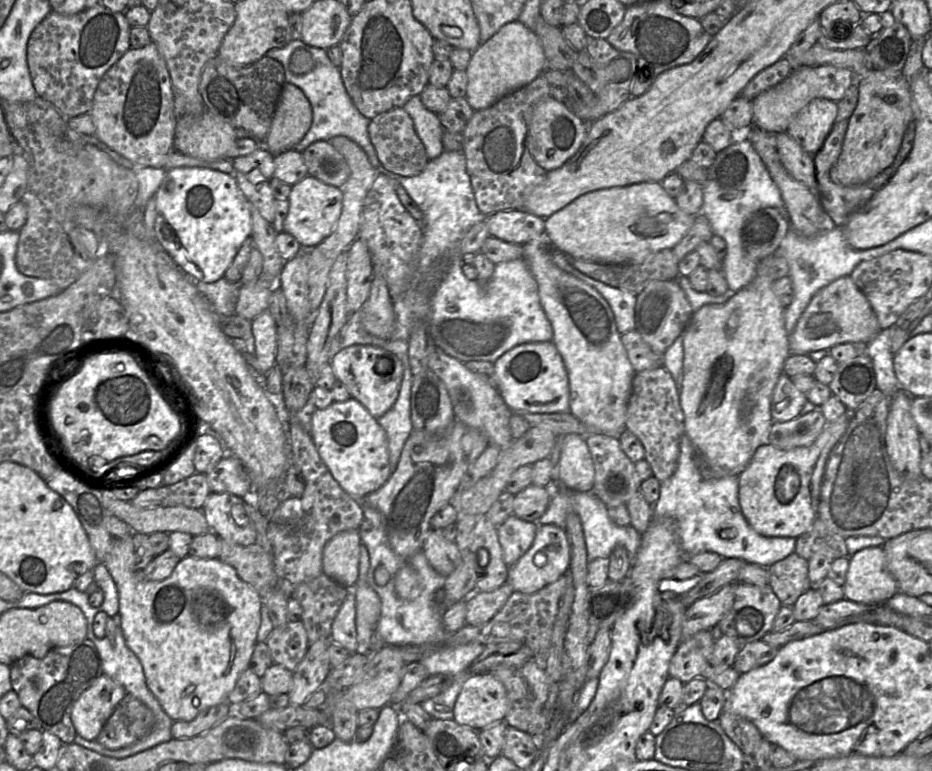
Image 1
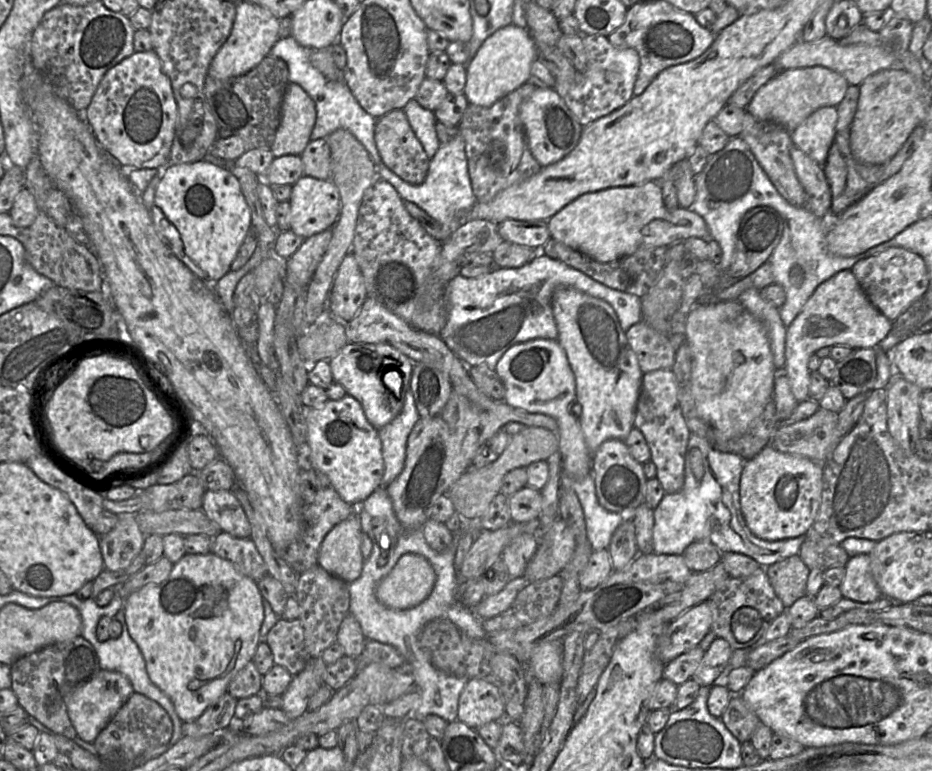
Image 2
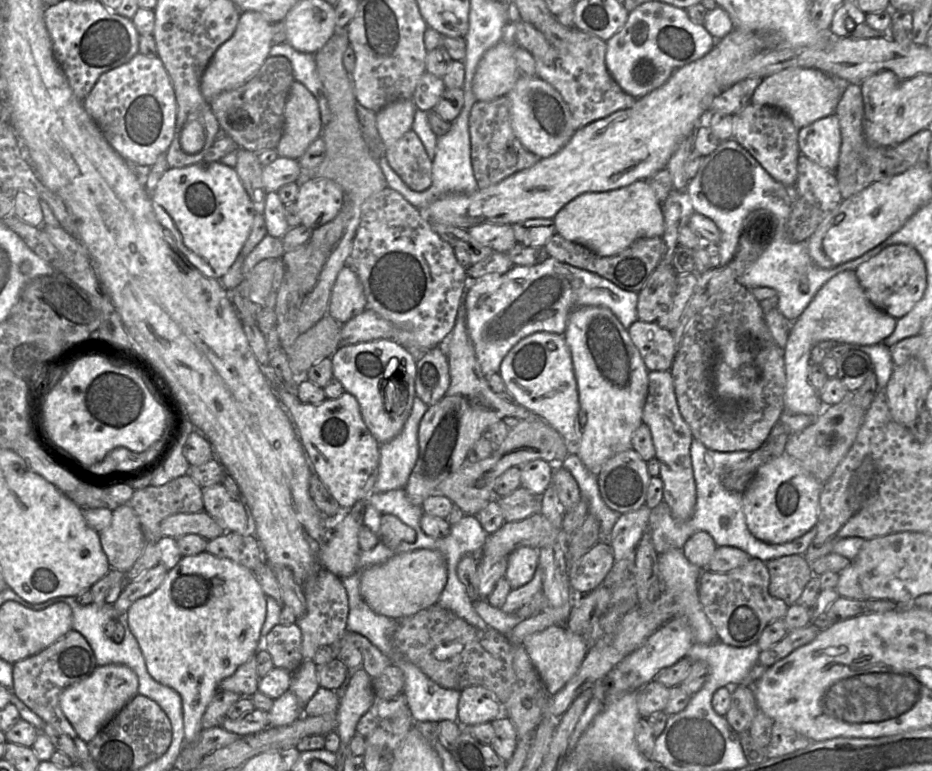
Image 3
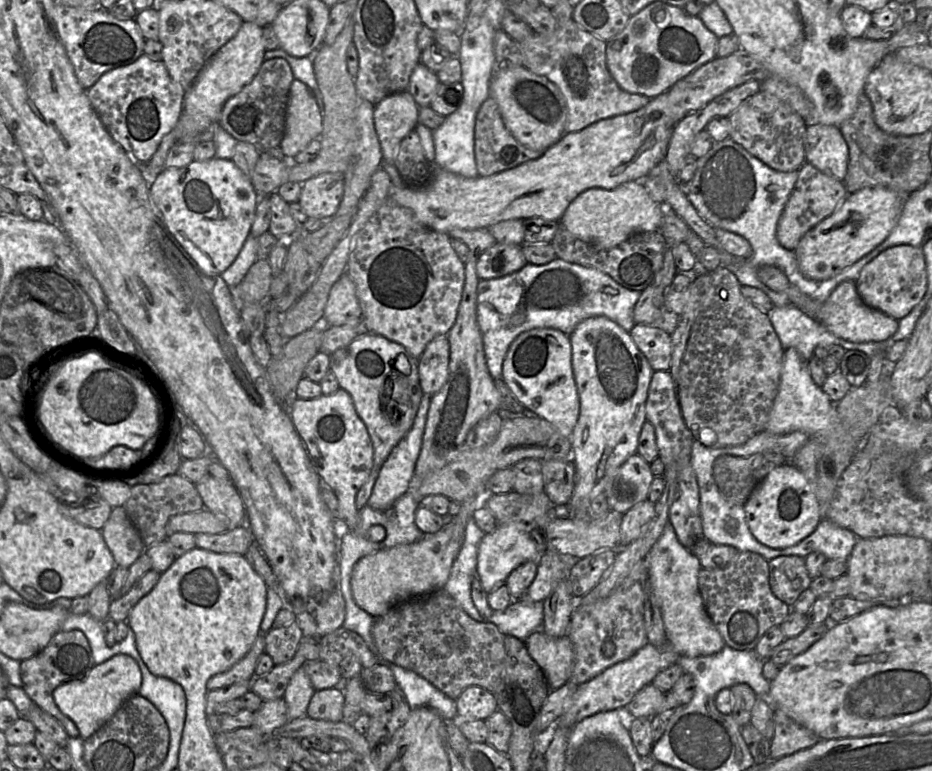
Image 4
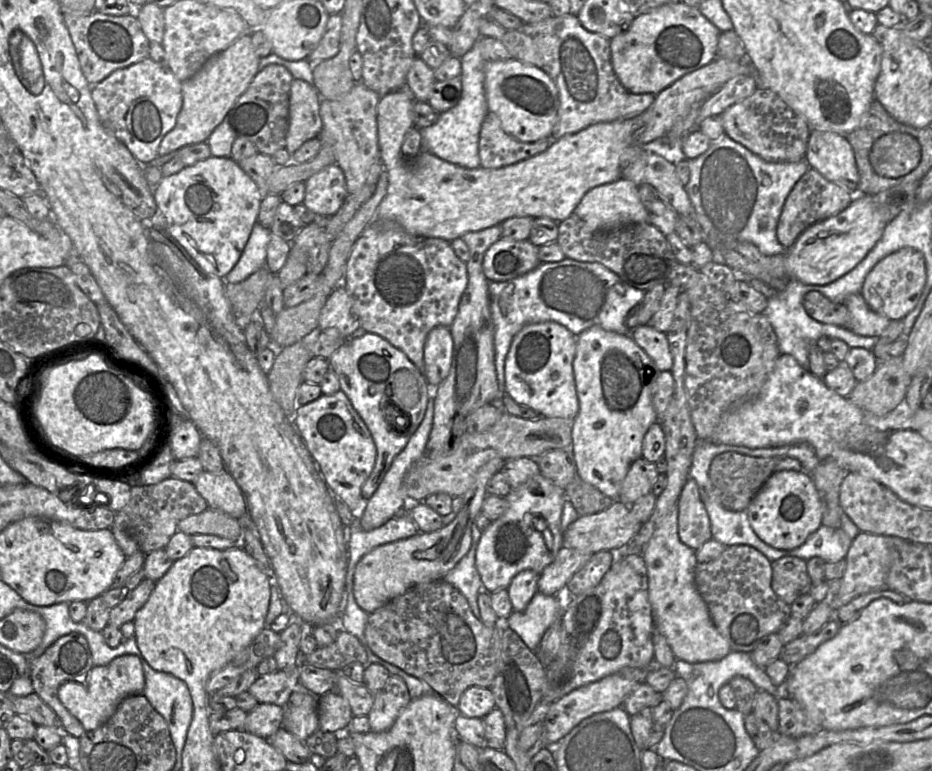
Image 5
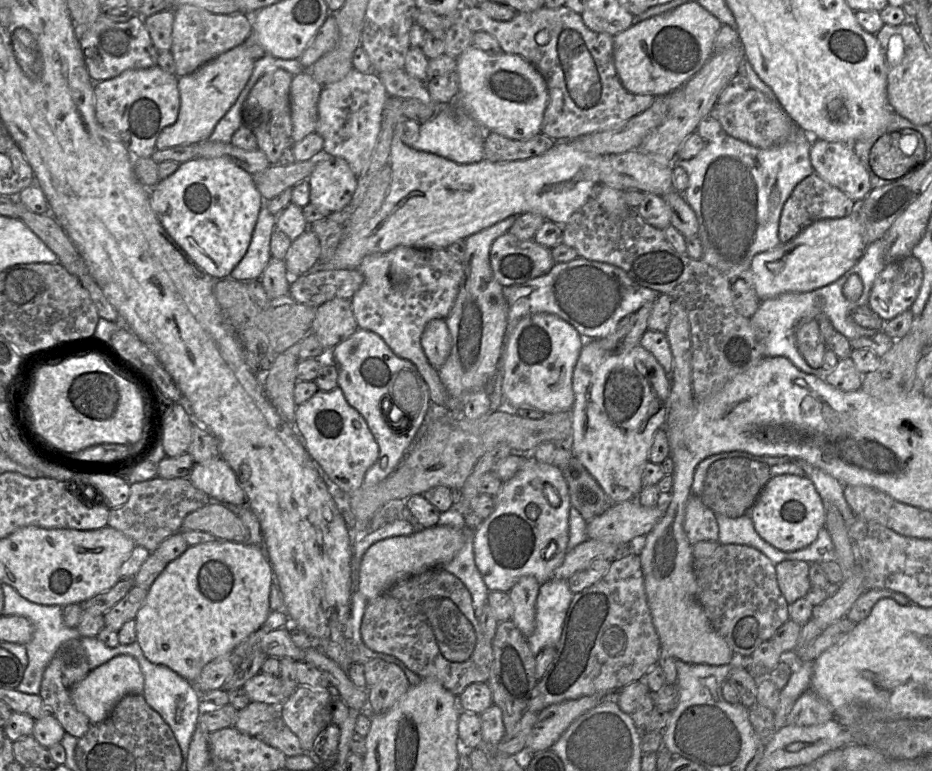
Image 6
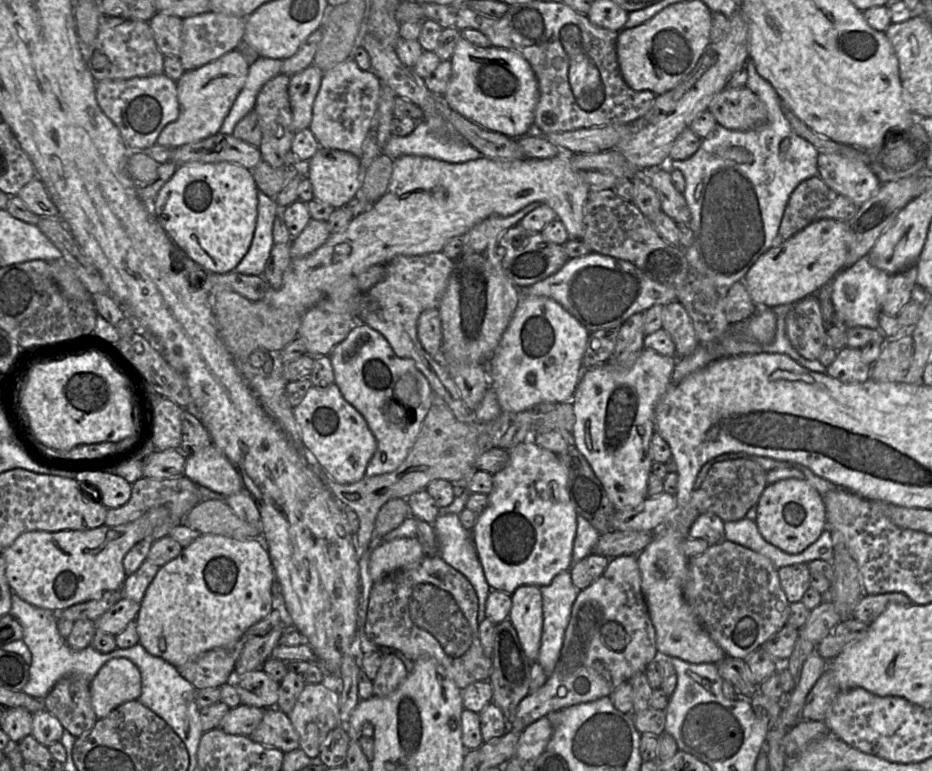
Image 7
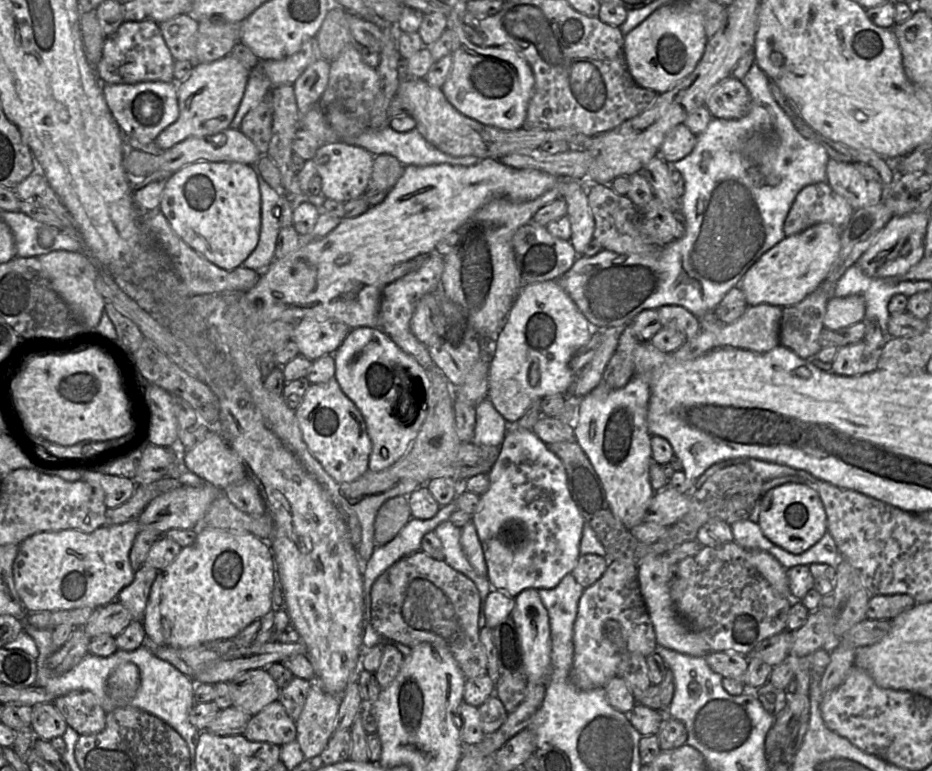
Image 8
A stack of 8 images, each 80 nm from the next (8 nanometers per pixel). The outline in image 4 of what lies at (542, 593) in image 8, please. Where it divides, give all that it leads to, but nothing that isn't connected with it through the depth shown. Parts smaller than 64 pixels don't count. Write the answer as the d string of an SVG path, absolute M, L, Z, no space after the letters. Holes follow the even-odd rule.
M514 600L505 610L494 611L486 621L495 624L505 636L514 636L525 642L532 633L543 630L543 608L543 601Z

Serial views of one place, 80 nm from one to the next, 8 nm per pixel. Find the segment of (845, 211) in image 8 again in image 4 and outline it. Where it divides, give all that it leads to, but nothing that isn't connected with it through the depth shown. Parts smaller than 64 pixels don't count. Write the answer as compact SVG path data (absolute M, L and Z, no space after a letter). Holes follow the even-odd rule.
M805 162L798 172L794 190L777 225L778 242L792 251L797 248L806 233L832 215L848 195L842 181L824 174L808 162Z

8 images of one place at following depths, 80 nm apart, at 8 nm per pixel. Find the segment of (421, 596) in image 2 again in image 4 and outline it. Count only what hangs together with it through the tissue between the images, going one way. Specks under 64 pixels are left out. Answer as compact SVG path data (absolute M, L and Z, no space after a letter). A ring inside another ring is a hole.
M486 487L483 493L463 502L459 514L452 522L434 534L424 534L420 540L411 544L400 544L361 558L354 566L351 578L356 604L372 617L380 617L400 602L429 595L444 588L464 542L468 521L474 518L475 511L486 506L491 495L494 494Z

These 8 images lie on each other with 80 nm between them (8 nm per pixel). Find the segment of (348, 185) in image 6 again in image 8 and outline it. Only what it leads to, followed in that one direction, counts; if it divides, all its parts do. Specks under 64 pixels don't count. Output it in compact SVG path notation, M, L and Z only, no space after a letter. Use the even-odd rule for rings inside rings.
M343 141L321 143L313 161L321 178L321 194L326 199L346 203L361 197L368 190L374 155L366 149Z

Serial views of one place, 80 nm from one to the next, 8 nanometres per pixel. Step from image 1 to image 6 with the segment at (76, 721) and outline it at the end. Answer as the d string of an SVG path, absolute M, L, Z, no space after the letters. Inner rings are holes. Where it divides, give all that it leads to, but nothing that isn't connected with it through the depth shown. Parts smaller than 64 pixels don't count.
M120 654L90 670L82 680L71 687L70 697L76 708L91 724L95 724L103 721L113 706L124 696L142 694L143 690L144 676L138 661L131 655Z

